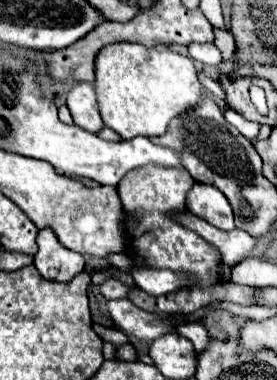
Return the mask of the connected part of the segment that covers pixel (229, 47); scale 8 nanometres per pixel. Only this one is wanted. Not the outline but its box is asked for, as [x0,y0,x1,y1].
[214,28,234,60]

